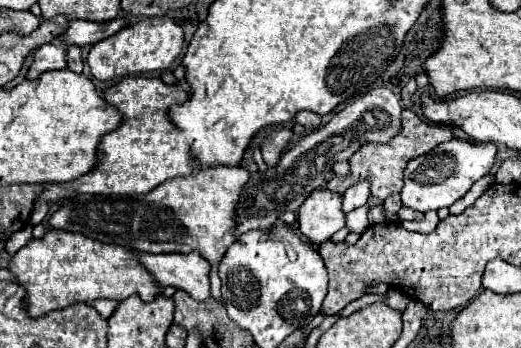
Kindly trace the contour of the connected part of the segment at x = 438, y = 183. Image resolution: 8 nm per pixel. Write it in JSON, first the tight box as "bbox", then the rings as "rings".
{"bbox":[400,137,496,213],"rings":[[[454,137],[450,141],[440,143],[432,151],[412,159],[404,171],[404,187],[400,191],[402,205],[420,213],[450,207],[460,197],[464,197],[480,177],[484,177],[492,169],[492,165],[496,163],[496,151],[496,143],[472,143]]]}

